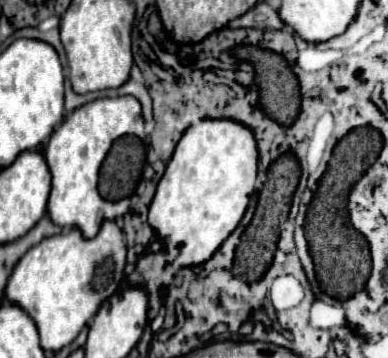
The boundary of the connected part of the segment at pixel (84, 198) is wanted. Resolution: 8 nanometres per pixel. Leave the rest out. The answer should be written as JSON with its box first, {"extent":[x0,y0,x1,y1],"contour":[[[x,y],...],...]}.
{"extent":[45,96,147,238],"contour":[[[131,96],[99,98],[87,102],[67,114],[65,120],[55,128],[45,148],[45,160],[53,176],[47,212],[55,224],[75,226],[83,232],[85,238],[93,238],[99,232],[103,220],[115,220],[129,210],[129,198],[109,202],[97,190],[101,162],[109,152],[113,140],[125,134],[135,134],[142,141],[147,138],[139,100]]]}

